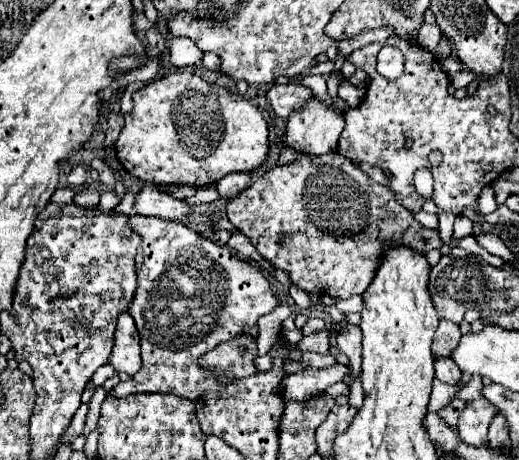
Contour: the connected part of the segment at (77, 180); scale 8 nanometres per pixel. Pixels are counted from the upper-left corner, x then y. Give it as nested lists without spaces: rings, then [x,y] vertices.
[[[74,166],[74,168],[70,170],[70,174],[66,176],[66,180],[68,180],[70,186],[80,188],[82,184],[86,184],[86,180],[88,180],[88,172],[86,172],[82,166]]]

